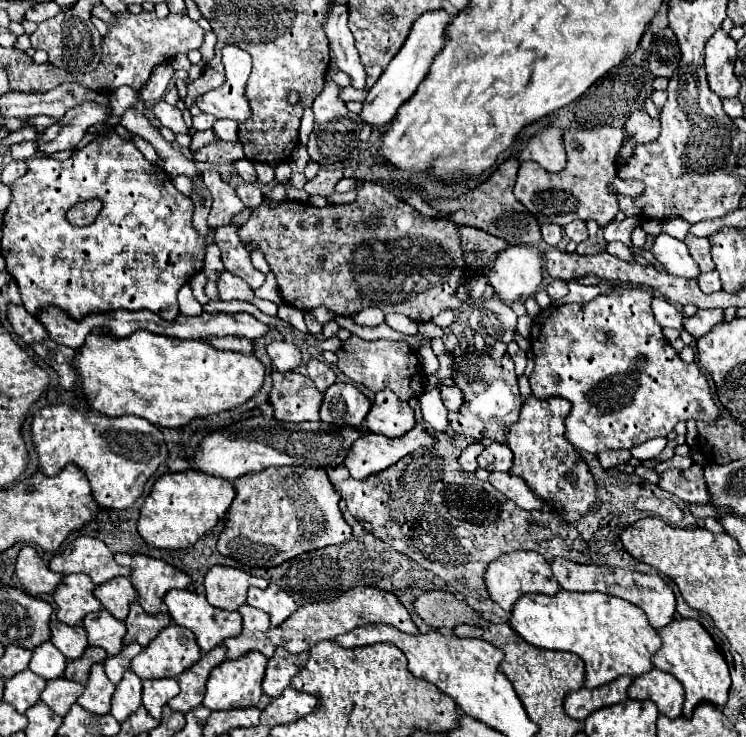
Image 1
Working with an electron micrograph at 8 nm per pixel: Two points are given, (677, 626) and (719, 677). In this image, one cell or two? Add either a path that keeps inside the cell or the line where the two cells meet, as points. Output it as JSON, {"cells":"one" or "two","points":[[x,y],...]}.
{"cells":"one","points":[[710,679]]}

